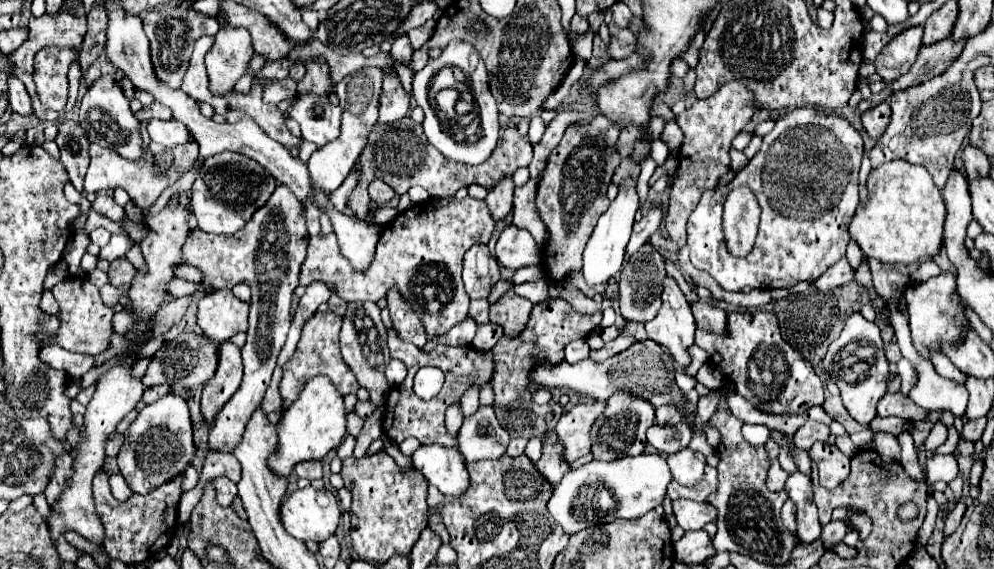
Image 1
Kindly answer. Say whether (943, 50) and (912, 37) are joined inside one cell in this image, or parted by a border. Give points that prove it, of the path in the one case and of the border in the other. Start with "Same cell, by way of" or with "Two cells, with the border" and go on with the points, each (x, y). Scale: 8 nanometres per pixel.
Two cells, with the border (893, 82), (910, 70), (923, 46)

